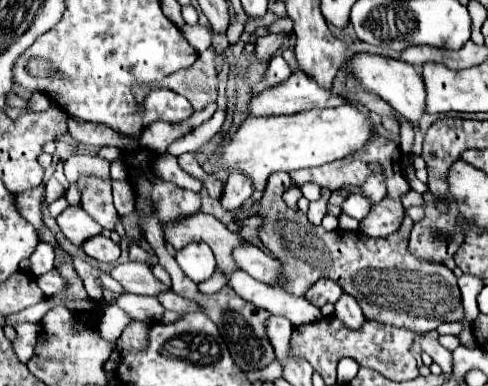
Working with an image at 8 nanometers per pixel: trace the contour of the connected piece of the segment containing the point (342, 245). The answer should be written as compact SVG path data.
M277 172L269 178L269 186L259 200L259 216L263 218L259 240L283 262L287 278L283 284L285 290L303 296L319 278L331 278L359 302L367 320L409 328L419 334L435 330L441 322L463 320L455 274L445 264L419 260L409 252L409 234L413 228L409 216L403 218L395 234L385 238L371 238L359 230L327 232L323 226L313 226L301 210L291 210L289 222L289 208L281 200L283 190L289 186L295 186L289 174Z

